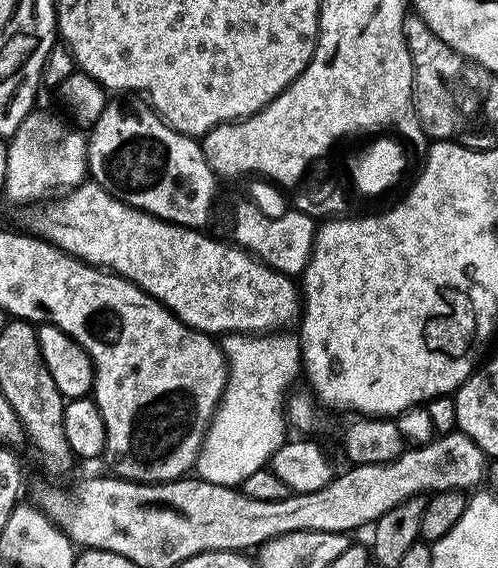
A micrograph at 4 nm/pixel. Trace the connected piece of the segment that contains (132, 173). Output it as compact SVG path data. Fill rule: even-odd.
M109 103L101 120L90 132L88 171L91 179L101 184L114 198L139 212L149 212L151 216L157 216L167 224L204 230L212 220L218 178L206 162L203 143L199 139L176 132L161 116L151 110L131 112L120 104Z

